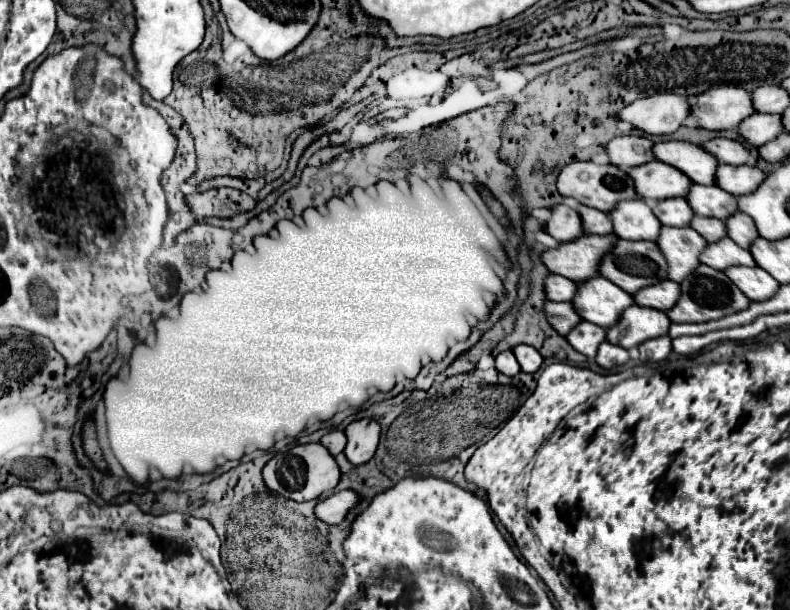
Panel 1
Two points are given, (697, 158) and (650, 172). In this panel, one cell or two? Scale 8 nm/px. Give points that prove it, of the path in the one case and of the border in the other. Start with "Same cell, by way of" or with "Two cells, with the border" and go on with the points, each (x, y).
Two cells, with the border (655, 160), (682, 171), (691, 179), (692, 184)

